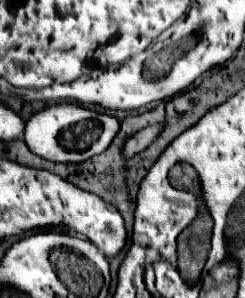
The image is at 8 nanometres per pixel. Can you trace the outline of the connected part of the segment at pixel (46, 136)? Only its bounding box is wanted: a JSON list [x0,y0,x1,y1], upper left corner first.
[25,102,121,162]

